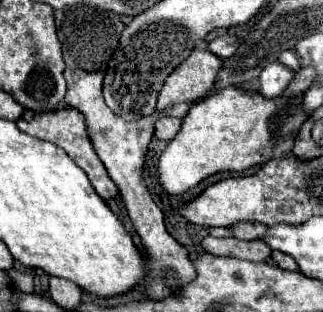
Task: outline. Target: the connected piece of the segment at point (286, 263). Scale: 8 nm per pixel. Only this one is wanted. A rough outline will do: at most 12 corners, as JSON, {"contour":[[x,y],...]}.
{"contour":[[273,250],[271,260],[279,268],[297,270],[297,262],[283,252]]}

